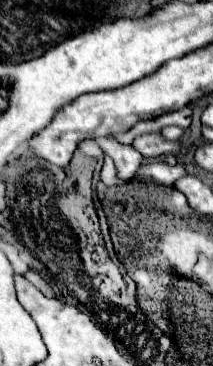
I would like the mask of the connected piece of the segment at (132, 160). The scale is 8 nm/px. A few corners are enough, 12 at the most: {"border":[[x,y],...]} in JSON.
{"border":[[114,137],[100,139],[108,147],[118,179],[132,181],[142,155]]}

